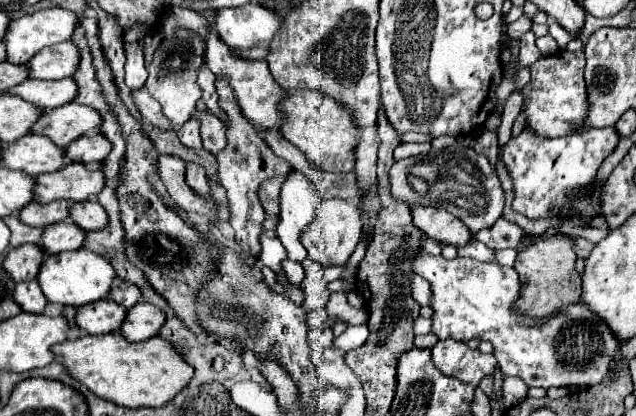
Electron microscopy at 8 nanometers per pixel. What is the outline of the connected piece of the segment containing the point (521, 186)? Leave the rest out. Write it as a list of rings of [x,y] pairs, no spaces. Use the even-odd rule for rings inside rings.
[[[612,127],[556,139],[542,139],[530,131],[512,137],[500,155],[514,179],[514,209],[530,219],[552,217],[552,213],[560,211],[560,203],[566,203],[566,193],[582,191],[584,185],[596,177],[602,161],[614,151],[616,143],[618,133]]]

